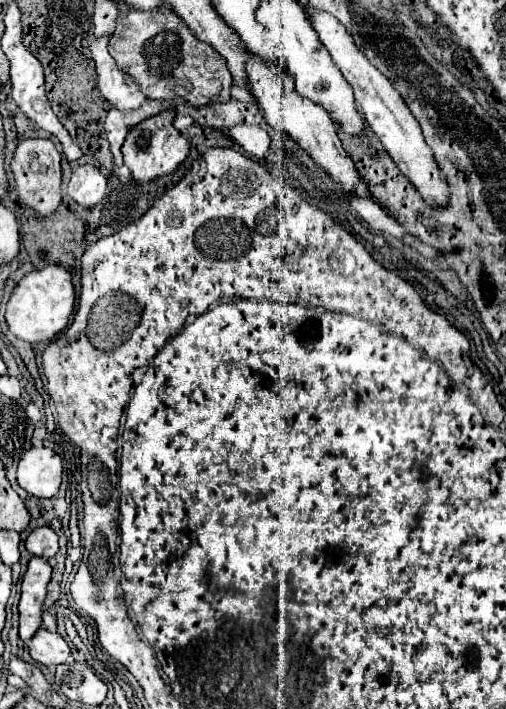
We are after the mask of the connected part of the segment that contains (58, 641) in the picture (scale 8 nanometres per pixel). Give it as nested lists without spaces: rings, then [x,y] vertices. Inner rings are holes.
[[[40,629],[30,645],[28,645],[28,651],[30,651],[30,657],[46,667],[50,665],[60,665],[60,663],[66,663],[68,661],[68,655],[70,655],[70,647],[68,643],[62,639],[62,635],[58,633],[50,633],[46,629]]]

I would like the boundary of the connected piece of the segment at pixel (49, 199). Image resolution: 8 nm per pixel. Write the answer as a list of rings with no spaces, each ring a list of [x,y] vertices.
[[[26,139],[18,145],[12,171],[16,177],[16,193],[24,205],[32,207],[40,215],[52,215],[62,203],[62,171],[60,171],[60,153],[56,145],[48,139]]]

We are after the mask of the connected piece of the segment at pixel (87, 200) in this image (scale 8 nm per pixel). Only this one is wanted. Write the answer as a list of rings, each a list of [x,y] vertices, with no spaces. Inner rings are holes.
[[[80,165],[74,169],[66,193],[82,207],[94,207],[106,195],[106,175],[94,165]]]

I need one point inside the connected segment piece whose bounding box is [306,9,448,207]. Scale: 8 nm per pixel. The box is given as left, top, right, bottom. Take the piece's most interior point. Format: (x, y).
(384, 110)

